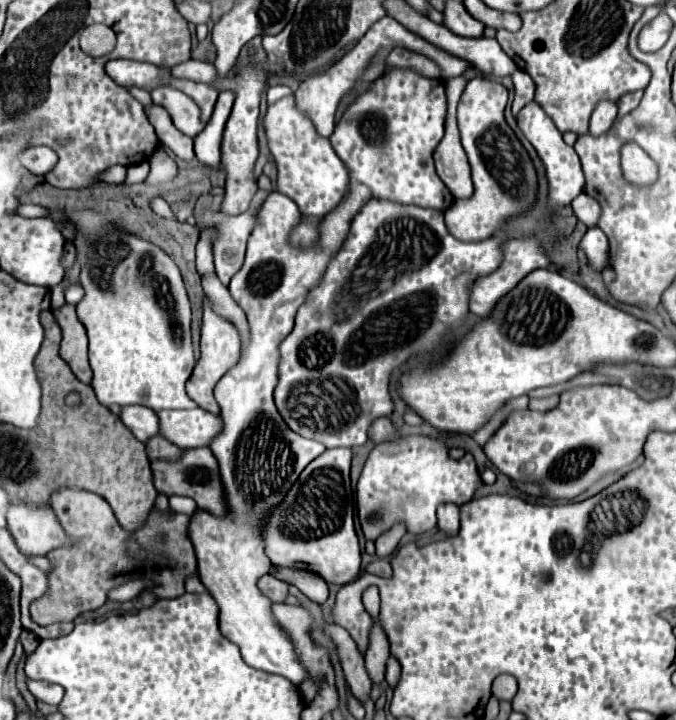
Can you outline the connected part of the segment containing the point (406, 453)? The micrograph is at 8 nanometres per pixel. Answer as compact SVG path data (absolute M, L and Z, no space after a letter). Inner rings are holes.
M441 432L437 438L411 434L373 448L357 482L357 516L367 540L377 540L395 522L405 522L411 534L427 532L437 524L435 508L439 504L465 504L473 498L481 486L475 460L471 454L453 460L445 444L447 436L455 434Z

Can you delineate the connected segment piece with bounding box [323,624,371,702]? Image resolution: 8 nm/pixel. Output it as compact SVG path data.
M323 624L323 632L325 636L329 636L337 648L337 656L339 662L343 666L345 672L345 680L351 686L353 696L359 702L367 702L369 694L371 694L371 680L367 676L365 670L365 662L361 652L357 650L353 638L349 636L349 632L337 624Z

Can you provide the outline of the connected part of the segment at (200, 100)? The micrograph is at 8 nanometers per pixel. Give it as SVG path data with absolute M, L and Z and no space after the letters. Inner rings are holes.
M171 76L167 80L167 84L181 90L181 92L185 92L189 98L195 100L195 104L201 110L201 120L203 122L211 116L213 106L215 106L219 95L219 90L213 84L207 86L207 84L191 82L191 80L177 80L177 78L171 78Z

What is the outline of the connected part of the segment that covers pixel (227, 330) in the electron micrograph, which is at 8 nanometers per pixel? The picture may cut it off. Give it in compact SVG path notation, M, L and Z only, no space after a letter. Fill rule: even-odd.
M205 300L205 312L203 312L203 328L201 328L201 356L197 360L197 366L191 374L191 378L187 380L187 394L191 400L197 402L199 408L211 412L211 414L219 414L219 406L213 398L213 388L219 382L219 378L229 372L237 362L239 362L239 348L241 348L241 340L239 340L239 332L237 328L233 328L233 324L221 316L217 316L211 306Z

